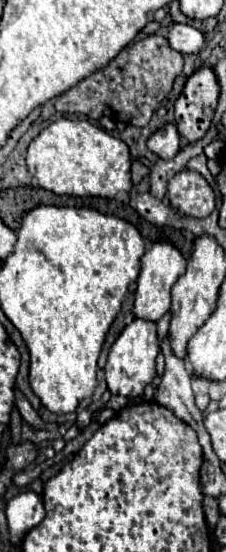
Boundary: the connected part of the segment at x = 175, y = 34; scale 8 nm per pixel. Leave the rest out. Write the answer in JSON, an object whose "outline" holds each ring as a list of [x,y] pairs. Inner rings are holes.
{"outline":[[[174,24],[168,32],[168,44],[180,54],[198,54],[204,46],[204,36],[190,24]]]}

